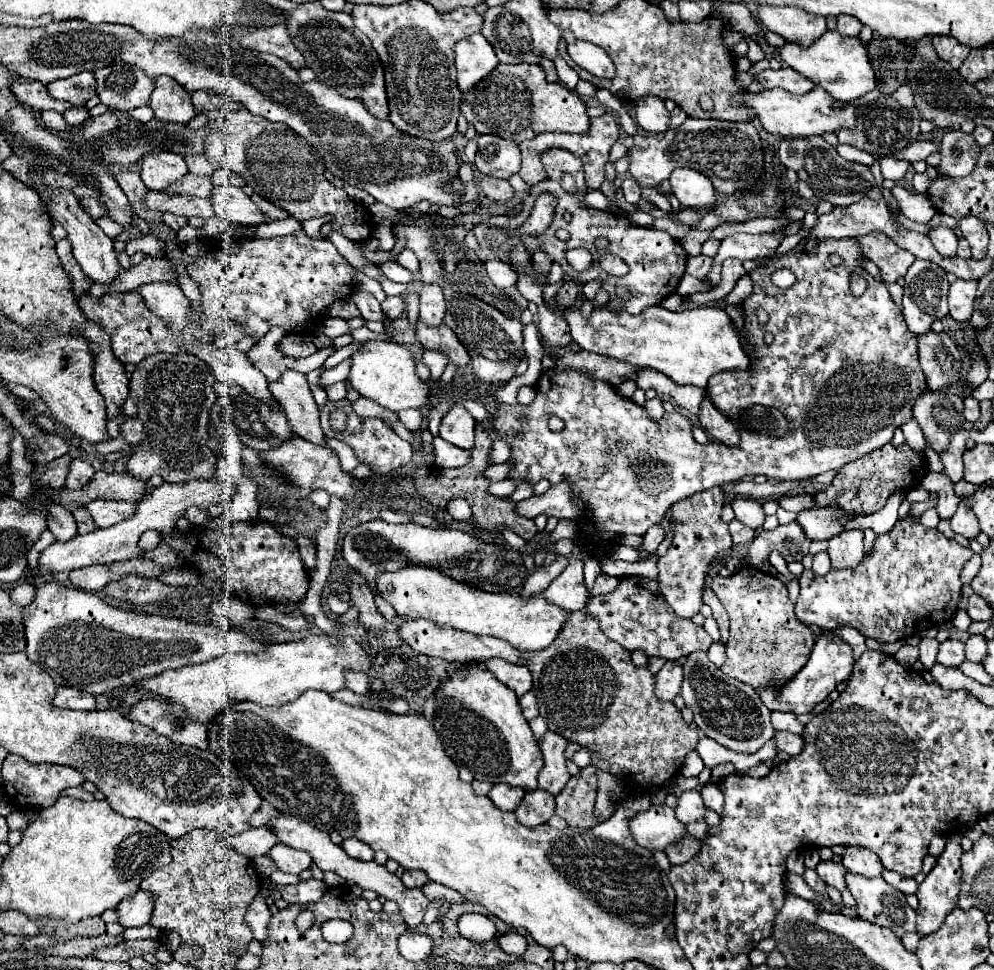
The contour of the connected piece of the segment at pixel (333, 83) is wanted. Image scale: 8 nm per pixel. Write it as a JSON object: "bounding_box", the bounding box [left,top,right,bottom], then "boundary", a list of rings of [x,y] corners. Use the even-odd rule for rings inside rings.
{"bounding_box":[284,1,388,119],"boundary":[[[318,1],[302,3],[294,11],[284,11],[288,19],[288,31],[294,37],[296,47],[304,53],[308,67],[318,73],[318,79],[330,87],[336,87],[340,95],[358,97],[366,109],[378,117],[388,119],[388,99],[384,87],[384,69],[370,39],[354,27],[348,13],[326,11]]]}

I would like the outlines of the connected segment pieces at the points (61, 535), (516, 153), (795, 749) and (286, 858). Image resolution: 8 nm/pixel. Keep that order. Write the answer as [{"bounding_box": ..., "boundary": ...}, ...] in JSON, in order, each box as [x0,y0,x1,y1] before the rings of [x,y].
[{"bounding_box":[50,507,78,541],"boundary":[[[50,507],[50,527],[52,535],[56,537],[56,541],[70,541],[74,539],[74,535],[78,535],[78,525],[72,517],[70,511],[66,511],[64,507]]]},{"bounding_box":[474,135,520,179],"boundary":[[[480,135],[474,165],[482,175],[510,179],[510,175],[520,169],[520,149],[514,141],[496,135]]]},{"bounding_box":[776,731,804,755],"boundary":[[[778,731],[776,745],[778,745],[778,751],[786,751],[788,755],[798,755],[804,749],[804,739],[802,735],[796,735],[790,731]]]},{"bounding_box":[268,843,312,875],"boundary":[[[278,843],[276,847],[272,847],[268,855],[276,863],[278,869],[282,869],[284,873],[294,873],[294,875],[300,875],[302,871],[306,871],[310,867],[310,863],[312,863],[310,853],[286,847],[282,843]]]}]

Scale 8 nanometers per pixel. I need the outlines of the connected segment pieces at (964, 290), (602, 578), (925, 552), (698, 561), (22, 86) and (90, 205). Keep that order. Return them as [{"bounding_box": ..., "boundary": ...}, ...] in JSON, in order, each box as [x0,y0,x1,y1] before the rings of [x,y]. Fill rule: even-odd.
[{"bounding_box":[948,279,976,321],"boundary":[[[958,279],[950,285],[948,291],[948,305],[950,305],[950,317],[954,321],[968,321],[972,315],[972,303],[976,297],[976,281],[964,281]]]},{"bounding_box":[592,573,620,595],"boundary":[[[602,573],[602,575],[598,575],[598,579],[596,579],[594,587],[592,587],[592,595],[612,593],[612,591],[618,587],[618,583],[620,583],[618,577],[614,579],[614,575],[606,575],[606,573]]]},{"bounding_box":[796,517,972,643],"boundary":[[[910,517],[898,521],[894,529],[886,535],[878,535],[872,555],[852,569],[832,569],[828,575],[814,575],[812,569],[804,569],[800,575],[800,597],[796,601],[796,617],[804,625],[818,625],[822,629],[836,629],[840,625],[850,625],[858,629],[864,637],[872,637],[880,643],[894,643],[916,633],[926,631],[932,625],[940,625],[954,617],[960,601],[960,571],[964,563],[972,557],[972,549],[960,547],[954,539],[944,537],[938,529],[926,529]]]},{"bounding_box":[658,487,732,619],"boundary":[[[712,487],[708,491],[682,499],[674,503],[674,507],[670,507],[670,517],[676,523],[676,527],[674,527],[674,539],[672,539],[668,553],[658,559],[658,571],[660,571],[658,585],[668,605],[680,617],[690,619],[692,615],[700,611],[700,607],[704,605],[702,587],[706,585],[704,569],[710,571],[710,563],[718,551],[732,547],[728,523],[720,519],[720,509],[724,501],[726,499],[724,499],[722,487]]]},{"bounding_box":[12,79,72,113],"boundary":[[[18,79],[18,83],[14,83],[12,91],[14,91],[14,97],[16,97],[20,103],[32,107],[34,111],[48,111],[48,109],[52,109],[52,111],[64,113],[66,109],[72,107],[68,101],[58,101],[58,99],[54,99],[54,97],[48,93],[46,85],[44,85],[44,83],[38,83],[38,81]]]},{"bounding_box":[80,199,106,221],"boundary":[[[82,199],[80,201],[82,205],[84,205],[84,209],[86,209],[86,213],[96,221],[96,219],[100,219],[100,217],[106,217],[106,207],[102,207],[102,201],[100,199]]]}]

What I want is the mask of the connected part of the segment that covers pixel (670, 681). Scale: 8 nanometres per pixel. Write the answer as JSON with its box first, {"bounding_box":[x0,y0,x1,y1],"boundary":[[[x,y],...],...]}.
{"bounding_box":[656,661,682,701],"boundary":[[[668,661],[656,675],[656,695],[664,701],[672,701],[682,687],[682,665]]]}

